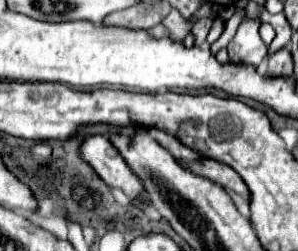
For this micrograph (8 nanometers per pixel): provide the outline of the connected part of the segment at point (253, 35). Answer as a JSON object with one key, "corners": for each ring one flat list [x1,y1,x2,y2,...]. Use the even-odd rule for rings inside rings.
{"corners":[[244,19,234,35,234,39,228,43,228,53,232,63,250,63,258,67,262,59,268,55,268,47,260,37,260,25,262,21,256,19]]}

